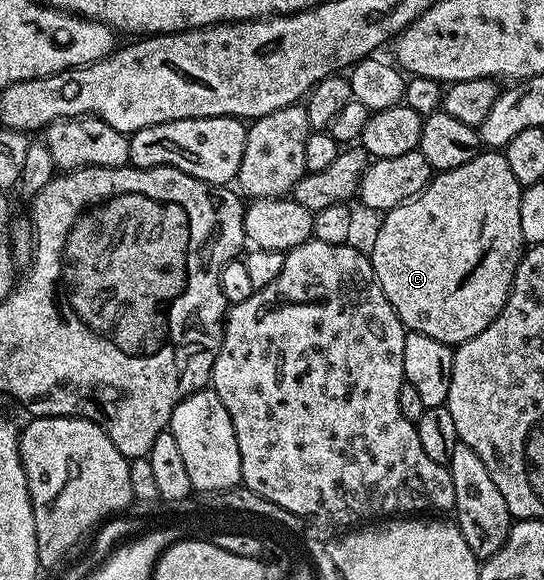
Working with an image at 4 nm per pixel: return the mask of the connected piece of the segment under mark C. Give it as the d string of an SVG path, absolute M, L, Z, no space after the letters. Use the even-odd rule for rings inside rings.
M484 149L470 161L466 161L466 165L458 165L458 169L433 174L431 183L416 198L398 205L381 218L384 220L381 221L380 228L377 229L376 236L372 239L372 251L370 250L372 268L382 293L386 293L386 301L390 301L390 305L396 310L408 331L426 333L426 337L434 337L434 341L459 345L470 341L470 337L478 337L478 333L482 333L482 329L486 329L486 325L490 325L490 321L494 321L500 315L516 276L516 266L520 263L520 256L526 250L518 213L521 190L519 181L510 170L510 161L506 161L506 157L499 150Z

